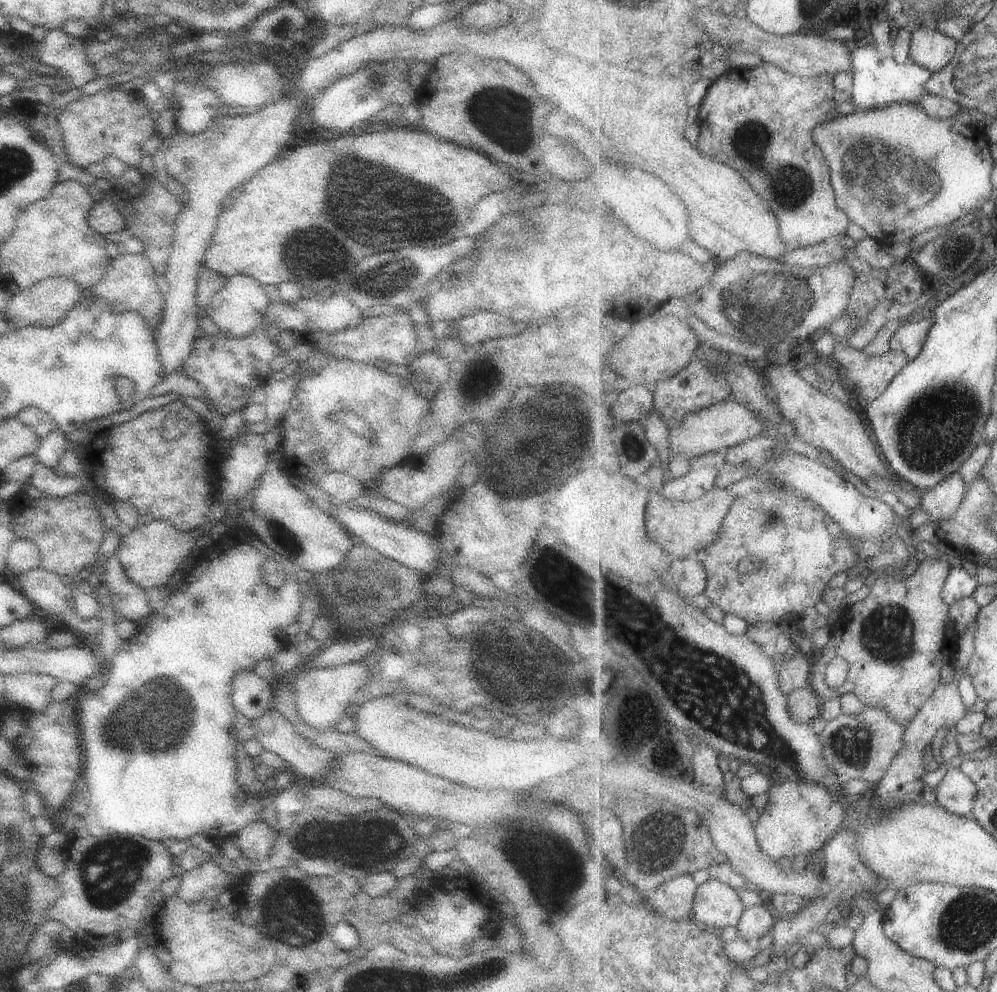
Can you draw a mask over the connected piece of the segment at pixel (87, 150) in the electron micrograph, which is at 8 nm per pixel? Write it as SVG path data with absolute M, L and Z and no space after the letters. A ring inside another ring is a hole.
M112 86L95 95L80 96L57 111L65 149L71 162L82 169L90 164L102 163L106 156L113 156L135 167L144 157L142 148L158 134L156 120L138 93L124 92Z

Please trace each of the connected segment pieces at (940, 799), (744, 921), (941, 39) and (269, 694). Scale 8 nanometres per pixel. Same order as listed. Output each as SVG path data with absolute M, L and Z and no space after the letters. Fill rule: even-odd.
M952 767L936 788L937 802L950 812L968 816L975 809L979 788L961 767Z
M756 905L748 907L738 924L740 936L747 941L764 938L768 932L773 932L777 925L776 916L768 910L768 905Z
M930 22L913 33L911 60L935 72L943 71L958 54L959 40L939 31Z
M254 671L239 672L232 683L238 712L255 721L275 706L273 686Z

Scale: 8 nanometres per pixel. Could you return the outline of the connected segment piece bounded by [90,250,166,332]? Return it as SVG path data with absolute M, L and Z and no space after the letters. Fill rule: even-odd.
M121 250L112 259L106 276L91 288L90 293L104 300L115 313L139 312L146 319L149 327L156 332L162 324L166 308L165 295L156 283L157 276L152 263L144 253L136 254Z

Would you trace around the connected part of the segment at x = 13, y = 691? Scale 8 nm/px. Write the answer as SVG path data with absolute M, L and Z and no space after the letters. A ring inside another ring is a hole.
M24 671L5 676L6 699L16 702L22 708L39 713L52 701L52 690L56 688L59 680L52 675Z

